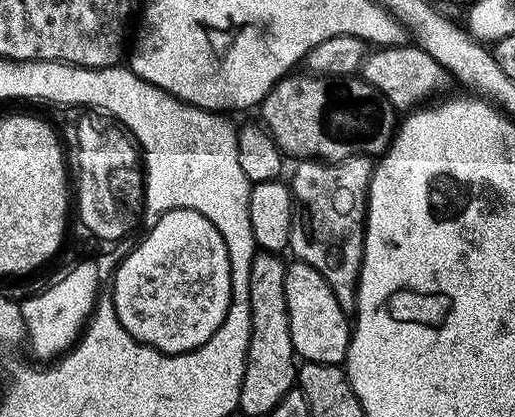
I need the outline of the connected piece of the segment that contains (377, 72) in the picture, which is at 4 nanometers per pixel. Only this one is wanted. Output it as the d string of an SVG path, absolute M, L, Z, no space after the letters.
M404 44L375 48L372 51L372 54L370 51L364 57L361 76L374 90L384 94L396 111L411 112L420 104L430 103L439 96L434 94L441 93L449 83L447 69L437 64L437 60L433 60L433 56L429 56L429 52L425 52L420 46Z

